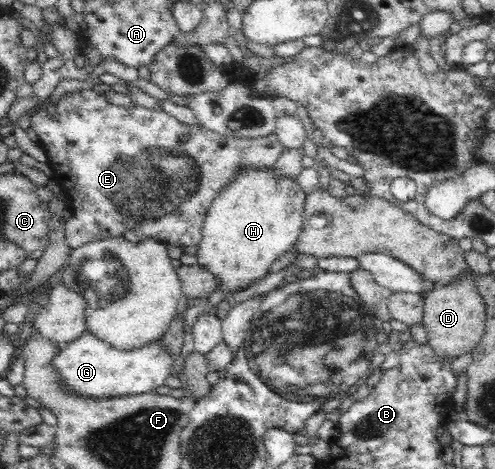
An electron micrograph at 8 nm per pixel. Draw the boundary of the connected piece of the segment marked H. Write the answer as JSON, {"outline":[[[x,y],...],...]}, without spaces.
{"outline":[[[249,165],[221,187],[206,213],[203,237],[198,244],[198,265],[209,270],[219,280],[219,289],[231,292],[243,291],[264,279],[271,265],[290,249],[298,239],[305,219],[306,193],[296,182],[295,175],[280,175],[273,165]]]}

